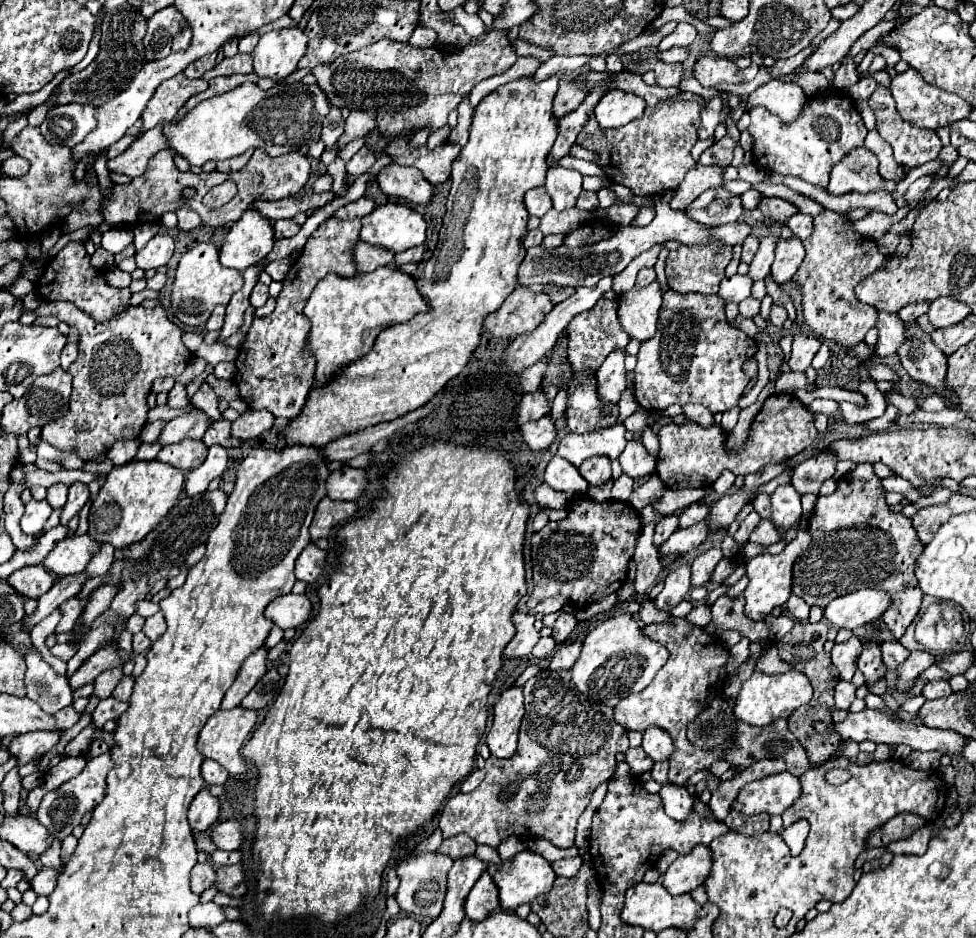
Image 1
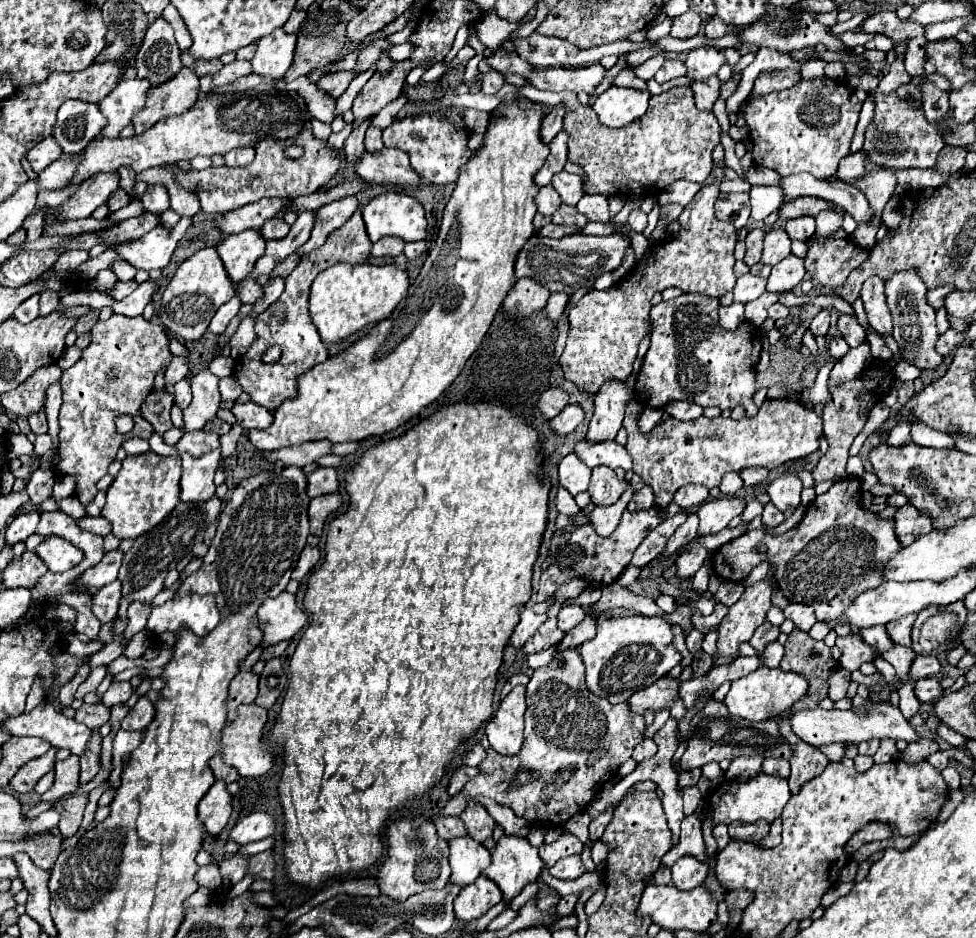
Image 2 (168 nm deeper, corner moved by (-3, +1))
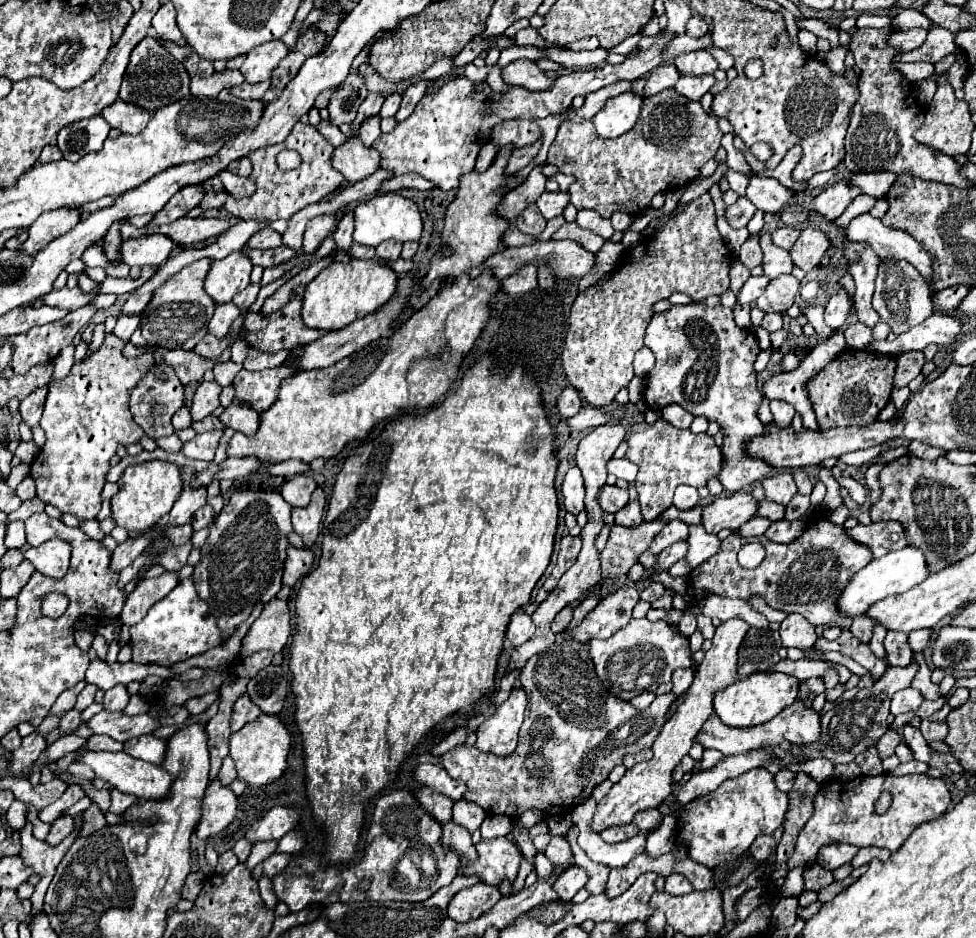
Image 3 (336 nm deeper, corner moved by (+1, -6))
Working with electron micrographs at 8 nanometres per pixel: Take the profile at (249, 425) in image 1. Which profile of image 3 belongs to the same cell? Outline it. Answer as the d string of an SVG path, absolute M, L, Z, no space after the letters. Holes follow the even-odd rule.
M231 403L223 413L221 413L221 423L225 427L231 427L235 431L241 431L245 435L255 435L257 433L257 427L259 427L259 413L253 411L251 407L247 405L237 405L237 403Z

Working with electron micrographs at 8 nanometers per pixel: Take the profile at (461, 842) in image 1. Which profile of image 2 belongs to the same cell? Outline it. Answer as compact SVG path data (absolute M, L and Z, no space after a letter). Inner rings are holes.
M447 816L447 818L435 818L433 820L435 826L437 826L437 834L443 838L443 840L453 840L453 838L461 838L461 836L467 836L467 830L465 830L465 824L455 818L455 816Z

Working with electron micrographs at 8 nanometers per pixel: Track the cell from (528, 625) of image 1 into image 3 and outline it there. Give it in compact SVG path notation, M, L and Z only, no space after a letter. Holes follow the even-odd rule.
M515 613L507 627L507 639L517 647L535 633L535 625L527 613Z

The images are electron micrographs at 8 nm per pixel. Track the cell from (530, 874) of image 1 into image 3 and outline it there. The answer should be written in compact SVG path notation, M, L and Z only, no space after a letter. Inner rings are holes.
M481 839L475 849L479 855L477 861L461 861L463 875L479 875L487 885L499 885L501 879L515 881L523 855L511 839Z

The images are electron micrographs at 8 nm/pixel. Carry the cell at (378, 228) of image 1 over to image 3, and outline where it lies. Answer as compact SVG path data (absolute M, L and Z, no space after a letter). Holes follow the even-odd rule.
M379 193L375 197L371 197L369 201L359 203L353 209L355 215L355 231L353 231L353 239L361 245L369 245L369 247L377 247L379 243L393 239L393 241L419 241L421 237L421 213L417 209L417 205L411 199L401 197L399 193Z

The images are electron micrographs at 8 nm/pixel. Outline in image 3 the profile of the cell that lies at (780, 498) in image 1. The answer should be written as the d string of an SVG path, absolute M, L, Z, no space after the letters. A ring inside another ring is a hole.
M777 473L777 475L767 477L761 483L765 489L765 499L777 501L783 505L787 505L791 501L791 497L797 493L797 485L795 485L791 473Z

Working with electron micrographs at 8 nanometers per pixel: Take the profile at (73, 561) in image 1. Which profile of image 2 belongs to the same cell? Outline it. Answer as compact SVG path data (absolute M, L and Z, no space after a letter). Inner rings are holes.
M53 536L47 542L39 544L35 554L45 562L45 566L51 572L71 570L85 558L85 554L75 544L67 542L65 538L59 538L59 536Z

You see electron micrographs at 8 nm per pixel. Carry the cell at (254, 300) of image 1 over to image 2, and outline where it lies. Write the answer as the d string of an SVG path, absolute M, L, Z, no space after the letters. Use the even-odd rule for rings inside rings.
M245 278L245 280L237 286L237 290L239 290L241 302L245 302L245 304L255 304L255 302L261 300L261 296L263 296L261 286L259 286L255 280L249 280L249 278Z

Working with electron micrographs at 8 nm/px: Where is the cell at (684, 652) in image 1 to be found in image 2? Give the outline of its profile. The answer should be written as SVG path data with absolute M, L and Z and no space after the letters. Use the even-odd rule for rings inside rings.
M663 676L661 680L657 680L657 684L651 684L649 688L641 688L641 692L635 692L627 702L629 710L635 714L643 714L645 710L653 712L671 710L675 700L681 700L679 686L681 686L679 678Z

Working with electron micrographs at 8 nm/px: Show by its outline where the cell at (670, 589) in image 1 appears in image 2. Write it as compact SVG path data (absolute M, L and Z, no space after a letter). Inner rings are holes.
M695 546L687 552L683 552L675 562L677 564L677 578L685 580L685 578L693 576L703 566L705 558L707 558L707 550L701 548L701 546Z

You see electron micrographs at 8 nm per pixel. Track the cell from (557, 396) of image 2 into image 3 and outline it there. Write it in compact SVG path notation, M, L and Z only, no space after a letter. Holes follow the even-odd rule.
M565 387L563 393L559 395L559 401L557 401L557 409L563 417L573 417L579 413L579 409L583 407L583 401L579 397L579 391L575 387Z

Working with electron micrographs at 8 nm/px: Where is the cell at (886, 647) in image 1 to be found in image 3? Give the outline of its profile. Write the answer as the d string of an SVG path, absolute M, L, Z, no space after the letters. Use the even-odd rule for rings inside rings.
M859 615L853 619L851 623L851 633L861 641L861 643L869 643L871 635L873 635L873 621L867 615Z

